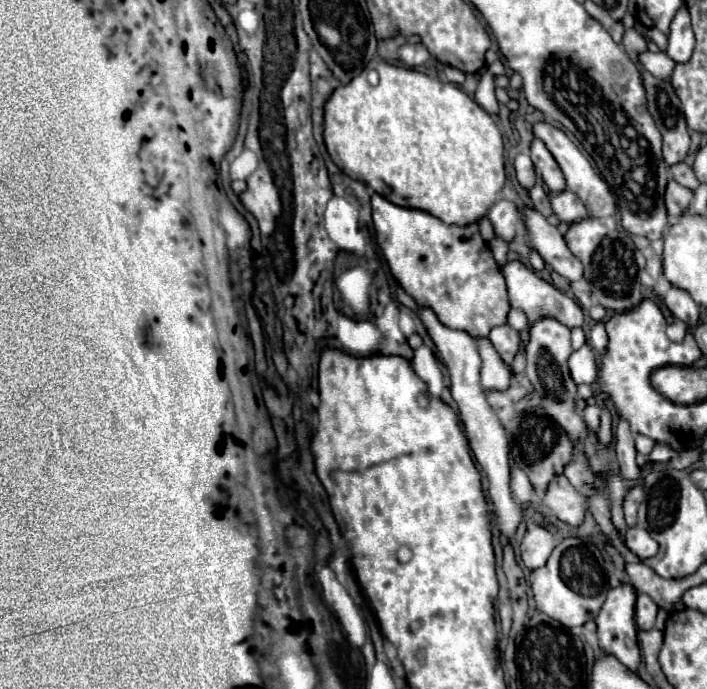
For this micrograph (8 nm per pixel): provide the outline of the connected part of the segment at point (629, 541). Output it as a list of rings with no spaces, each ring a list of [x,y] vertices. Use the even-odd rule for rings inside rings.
[[[628,527],[628,531],[626,531],[626,545],[638,557],[652,557],[658,551],[658,543],[642,527]]]

